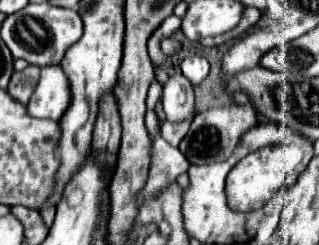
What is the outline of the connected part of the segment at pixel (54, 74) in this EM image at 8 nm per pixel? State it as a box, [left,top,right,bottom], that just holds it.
[26,65,70,121]

